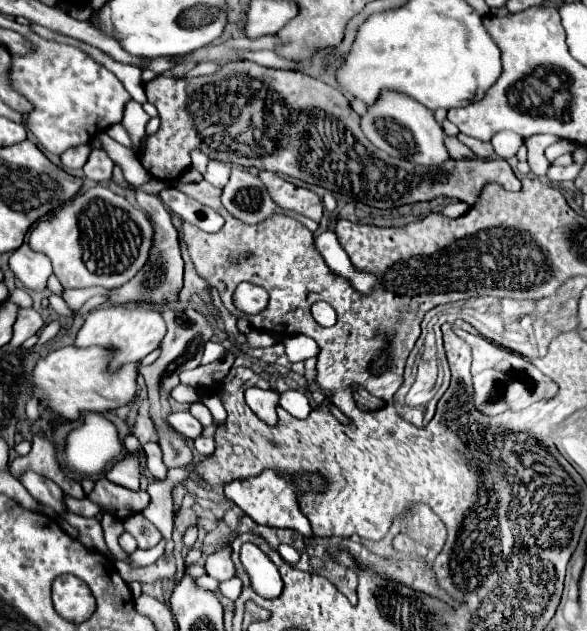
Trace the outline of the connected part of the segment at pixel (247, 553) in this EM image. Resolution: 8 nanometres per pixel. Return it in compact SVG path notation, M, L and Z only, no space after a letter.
M245 544L241 548L241 564L251 580L251 588L263 598L277 598L283 590L281 576L277 576L277 568L271 558L255 544Z

